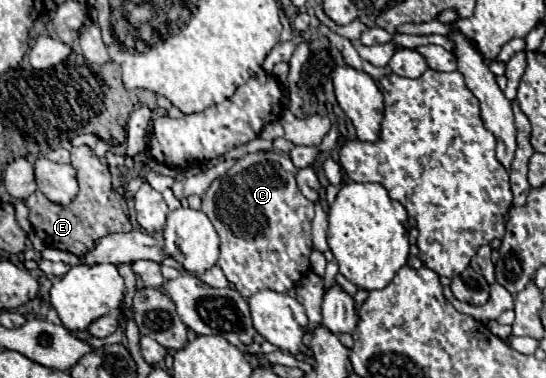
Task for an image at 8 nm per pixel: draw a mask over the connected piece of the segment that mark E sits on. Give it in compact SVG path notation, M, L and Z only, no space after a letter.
M88 146L72 148L70 164L76 170L80 190L68 206L62 206L62 204L46 206L46 198L36 198L34 194L26 200L26 206L30 210L30 224L34 232L44 240L46 246L62 248L76 256L82 256L84 252L88 252L88 248L92 248L94 240L98 240L100 236L106 236L112 232L130 232L132 224L128 216L124 214L124 210L120 208L120 202L116 200L108 166L102 164Z

